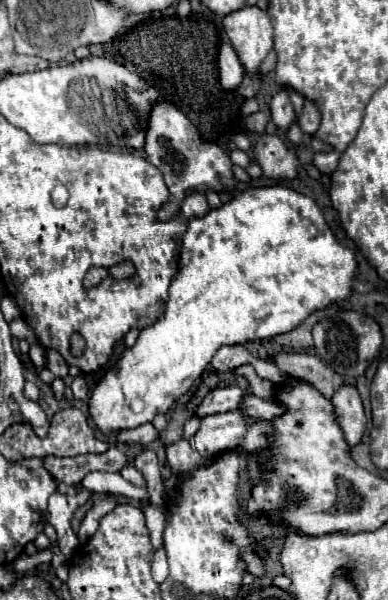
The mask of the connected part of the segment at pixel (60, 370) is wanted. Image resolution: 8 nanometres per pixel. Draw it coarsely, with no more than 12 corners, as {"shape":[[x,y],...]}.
{"shape":[[43,348],[47,368],[55,376],[67,376],[67,362],[55,348]]}

